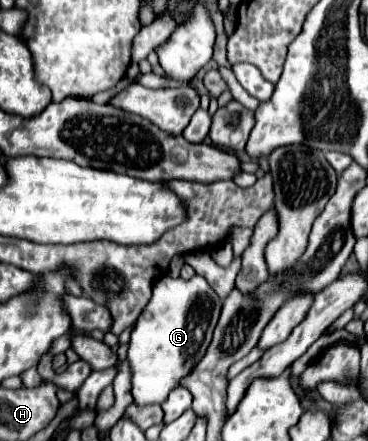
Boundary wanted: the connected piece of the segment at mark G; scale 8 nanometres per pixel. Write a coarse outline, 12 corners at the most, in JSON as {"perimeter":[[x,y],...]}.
{"perimeter":[[165,277],[129,341],[137,405],[161,405],[207,353],[221,305]]}

